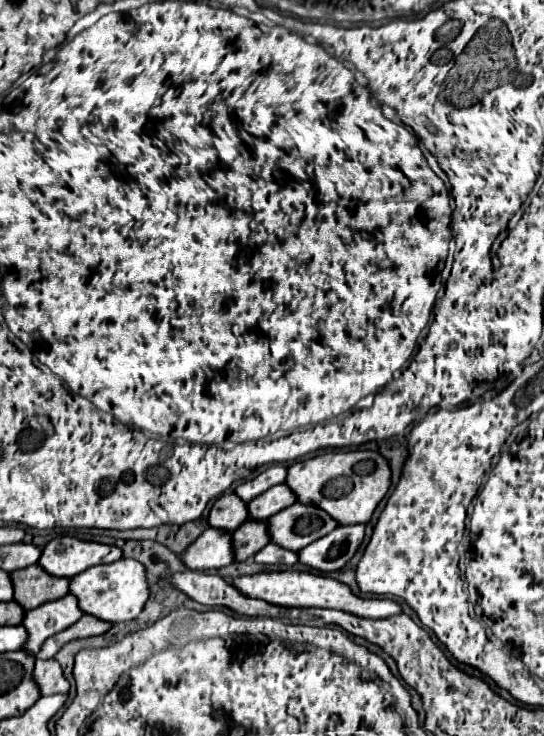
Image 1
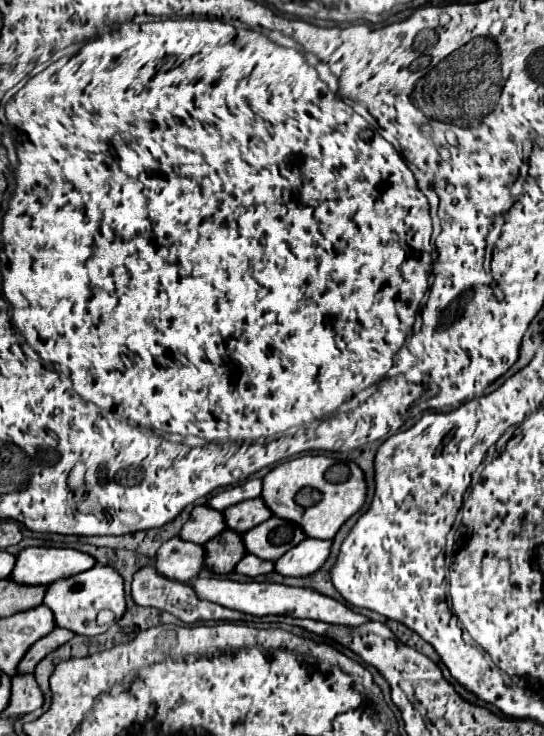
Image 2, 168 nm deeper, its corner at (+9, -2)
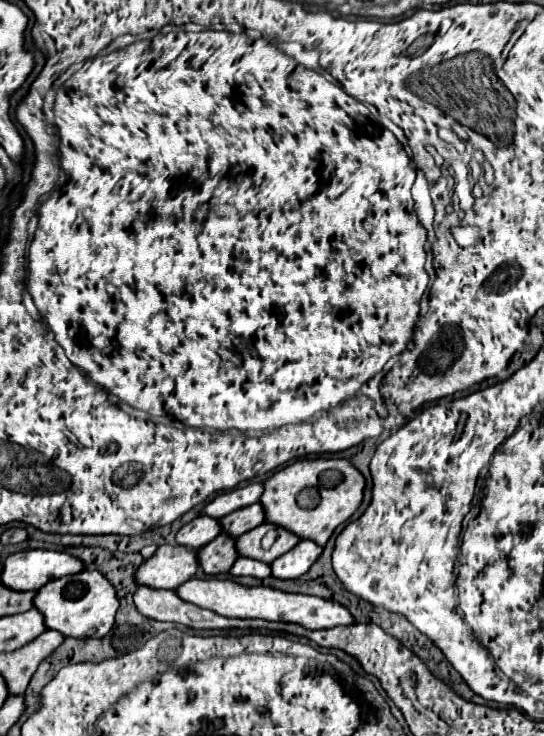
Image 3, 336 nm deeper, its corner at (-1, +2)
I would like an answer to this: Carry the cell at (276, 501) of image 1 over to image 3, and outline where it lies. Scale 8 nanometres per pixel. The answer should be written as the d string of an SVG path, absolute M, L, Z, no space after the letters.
M252 504L248 508L240 508L236 512L230 512L228 516L220 518L220 528L232 538L242 536L244 532L260 526L264 522L264 510L260 504Z

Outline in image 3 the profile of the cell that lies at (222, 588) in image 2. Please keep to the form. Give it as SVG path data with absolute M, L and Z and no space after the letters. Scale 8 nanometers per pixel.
M188 580L184 584L180 584L180 588L176 588L176 596L180 596L180 600L196 604L200 608L212 610L220 616L226 618L260 618L260 620L268 620L268 622L292 622L292 624L300 624L308 630L324 630L324 628L334 628L334 626L348 626L354 622L352 614L340 606L338 602L332 600L324 600L318 596L306 596L306 594L288 594L288 592L280 592L268 586L240 586L234 580Z

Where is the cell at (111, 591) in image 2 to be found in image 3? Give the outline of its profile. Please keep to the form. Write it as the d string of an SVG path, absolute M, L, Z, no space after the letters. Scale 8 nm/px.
M82 570L78 574L72 576L64 576L64 578L56 578L48 584L44 584L44 588L40 588L36 592L36 600L32 600L36 610L40 610L44 614L44 624L48 630L56 630L66 638L102 638L110 632L110 628L114 626L114 616L118 610L118 598L116 598L116 590L114 586L100 576L98 570Z

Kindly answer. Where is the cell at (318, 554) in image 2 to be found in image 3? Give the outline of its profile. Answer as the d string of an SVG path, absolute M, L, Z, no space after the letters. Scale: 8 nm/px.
M300 540L290 552L286 552L284 556L276 558L270 564L272 576L280 578L280 580L294 580L294 578L306 574L320 554L322 554L320 546L316 546L314 542L308 542L308 540Z

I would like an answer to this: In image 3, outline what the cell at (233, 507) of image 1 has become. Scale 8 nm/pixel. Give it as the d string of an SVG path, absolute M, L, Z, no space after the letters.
M198 516L192 522L184 524L178 532L174 542L178 546L186 546L192 550L202 548L204 544L208 544L210 540L214 540L220 534L220 524L218 520L210 518L210 516Z

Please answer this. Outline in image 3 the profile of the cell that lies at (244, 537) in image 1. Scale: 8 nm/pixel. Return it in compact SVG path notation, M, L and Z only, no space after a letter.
M220 532L220 536L216 536L216 540L212 540L208 546L196 550L196 560L200 568L210 576L228 572L236 558L238 552L234 548L234 540L224 532Z

